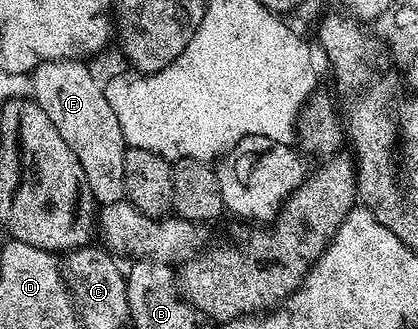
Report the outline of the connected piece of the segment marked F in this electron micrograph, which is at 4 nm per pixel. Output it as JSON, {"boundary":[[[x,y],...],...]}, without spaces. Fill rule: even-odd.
{"boundary":[[[63,59],[60,61],[39,61],[29,78],[32,90],[32,99],[44,111],[44,115],[60,131],[64,143],[72,149],[72,155],[80,161],[80,167],[84,169],[84,179],[88,179],[88,188],[92,191],[95,202],[99,206],[111,205],[123,200],[126,196],[124,187],[124,155],[127,151],[127,143],[120,131],[120,123],[116,115],[108,107],[108,101],[104,94],[103,86],[98,85],[96,78],[90,74],[89,69],[78,59]]]}

